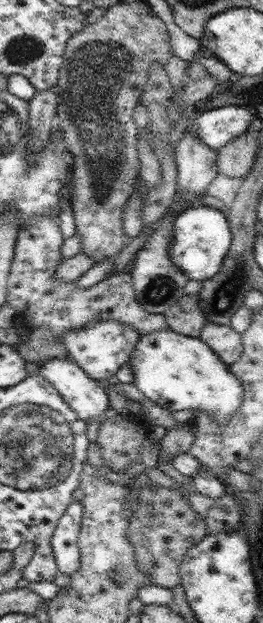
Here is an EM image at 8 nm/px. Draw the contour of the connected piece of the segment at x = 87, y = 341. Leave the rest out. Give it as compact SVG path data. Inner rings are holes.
M100 320L82 328L68 330L62 336L62 343L68 350L71 360L78 364L91 378L106 381L111 375L117 375L118 370L129 361L132 350L140 338L134 326L123 324L118 320Z

